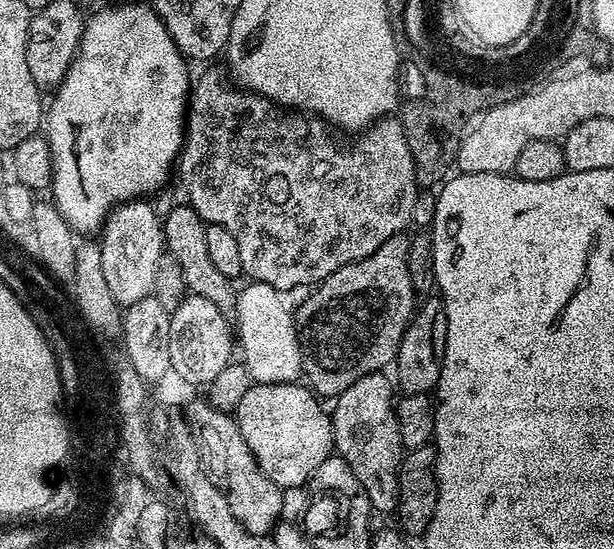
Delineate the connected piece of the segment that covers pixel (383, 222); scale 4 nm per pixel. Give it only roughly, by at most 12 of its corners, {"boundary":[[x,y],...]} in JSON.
{"boundary":[[264,105],[216,153],[242,272],[313,287],[407,228],[397,116]]}

